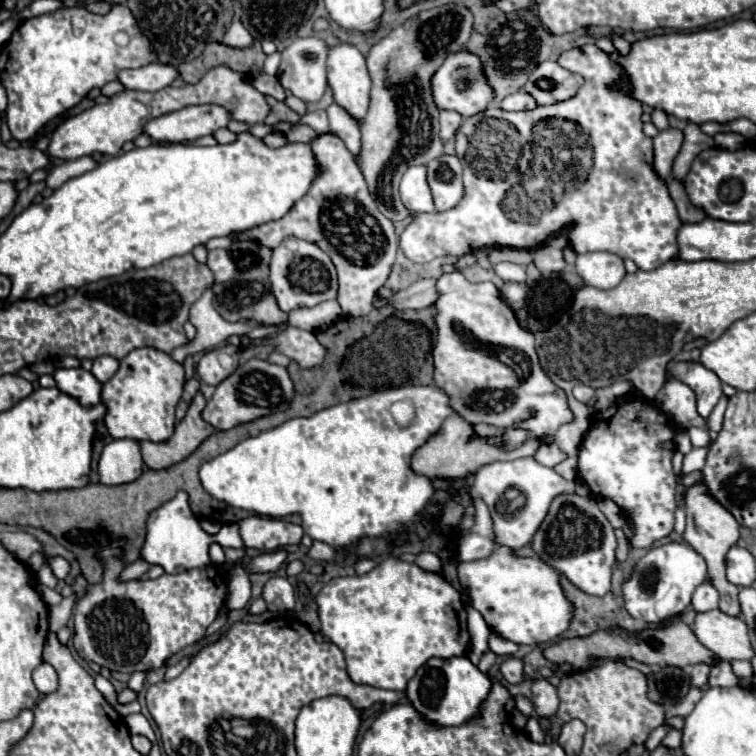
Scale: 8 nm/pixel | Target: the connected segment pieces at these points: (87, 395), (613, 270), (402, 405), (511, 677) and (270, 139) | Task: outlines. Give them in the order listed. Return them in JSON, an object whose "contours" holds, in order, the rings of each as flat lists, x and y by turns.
{"contours":[[[60,368,54,372,54,380,64,394,78,398,82,406,94,406,100,402,102,384,84,368]],[[590,252,590,254,578,254,576,272,582,276,584,284,594,288,614,288,626,274,624,260,610,252]],[[404,400,404,402,394,402,394,404,392,404,392,416,394,416,396,422,408,424,408,422,414,418,414,408,412,408,412,404,410,404,408,400]],[[508,658,500,664,500,672,508,684,518,684,522,682,522,660,518,658]],[[270,132,270,134,266,134,262,140,264,140,266,146,270,146,270,148,286,146,286,142,288,142,288,138,286,138,282,132]]]}

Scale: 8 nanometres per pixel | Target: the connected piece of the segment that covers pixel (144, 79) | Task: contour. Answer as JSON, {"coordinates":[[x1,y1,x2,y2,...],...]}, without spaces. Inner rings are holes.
{"coordinates":[[152,62,142,68,118,72,118,80,124,84,124,88,146,90,146,92,162,90,162,88,170,86,178,76,180,74,174,66,162,66,162,62]]}

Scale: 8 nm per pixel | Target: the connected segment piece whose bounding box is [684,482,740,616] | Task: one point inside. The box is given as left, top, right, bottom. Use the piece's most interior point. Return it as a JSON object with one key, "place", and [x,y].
{"place":[711,530]}

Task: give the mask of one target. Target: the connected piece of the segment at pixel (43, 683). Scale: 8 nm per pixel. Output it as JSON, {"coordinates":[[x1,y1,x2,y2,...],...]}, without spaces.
{"coordinates":[[42,662,42,664,34,670,32,680,34,680,36,688,38,688,42,694,50,694,50,692,54,692,54,690,58,688,58,674,56,674,56,670,54,670,50,664,46,664,46,662]]}

